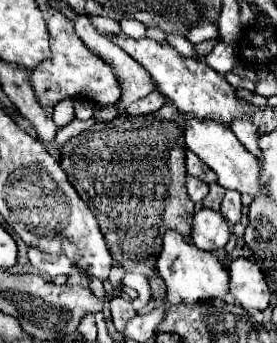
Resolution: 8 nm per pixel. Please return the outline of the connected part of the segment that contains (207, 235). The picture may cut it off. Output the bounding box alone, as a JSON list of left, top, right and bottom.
[191,209,229,251]

